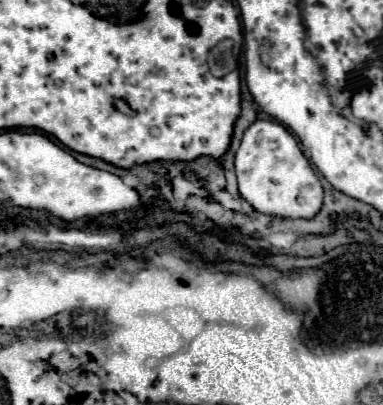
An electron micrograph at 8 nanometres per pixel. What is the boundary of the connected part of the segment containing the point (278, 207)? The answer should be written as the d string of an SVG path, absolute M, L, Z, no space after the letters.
M256 120L248 126L236 152L236 176L242 198L258 212L266 206L280 218L314 218L322 206L322 184L294 136L280 122Z

